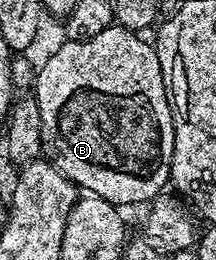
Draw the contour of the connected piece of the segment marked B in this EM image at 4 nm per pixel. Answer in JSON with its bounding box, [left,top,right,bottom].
[32,25,174,207]

